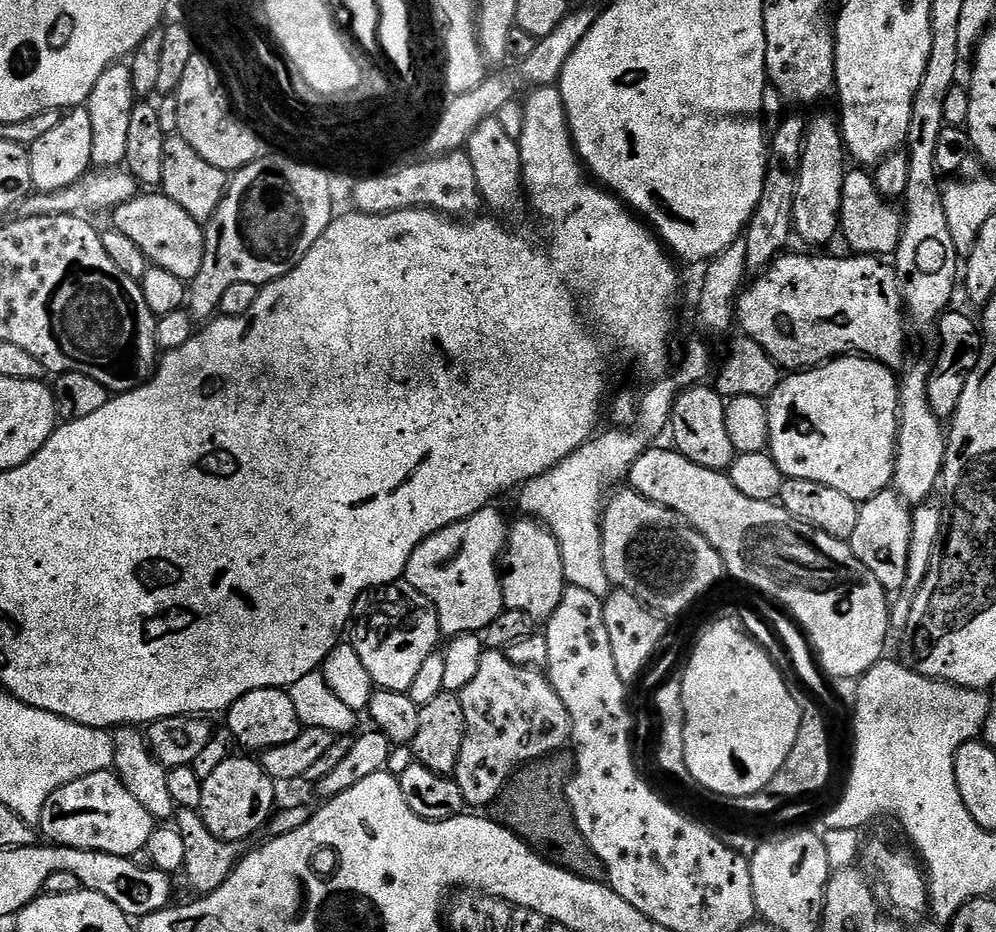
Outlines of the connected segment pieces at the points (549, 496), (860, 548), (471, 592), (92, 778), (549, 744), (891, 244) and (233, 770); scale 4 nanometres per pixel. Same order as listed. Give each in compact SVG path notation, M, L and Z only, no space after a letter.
M686 345L680 361L677 364L675 361L674 371L653 379L649 383L652 385L645 390L644 397L639 397L634 426L612 426L609 432L601 431L593 435L588 443L574 450L574 454L562 458L558 466L538 478L527 480L519 489L520 506L526 511L523 513L539 520L554 534L558 550L562 550L564 579L571 587L590 590L590 594L601 598L608 595L608 565L602 554L602 517L606 497L610 490L615 489L627 477L634 462L642 458L645 450L653 447L663 432L665 435L669 431L676 399L688 388L695 388L707 381L704 379L707 378L708 371L710 376L713 371L711 368L712 356L706 345Z
M885 490L860 504L858 527L850 541L854 554L882 582L889 593L899 593L906 582L906 562L910 558L912 513L895 491Z
M489 506L484 511L474 514L468 520L454 522L436 536L423 540L414 550L412 561L406 566L403 579L414 586L414 590L425 593L436 606L443 631L448 634L480 634L484 625L494 622L502 611L500 582L502 579L498 561L502 556L502 546L508 543L509 521L504 521L496 506Z
M109 770L86 774L86 778L78 778L66 786L54 790L54 794L50 794L50 798L46 798L46 806L42 810L38 828L45 841L61 848L81 848L131 858L136 850L147 848L150 834L157 826L157 821L153 820L150 813L135 800L134 794L130 794L130 790L126 790L126 786L120 781L115 771Z
M485 650L482 663L478 666L478 674L458 695L462 702L462 714L466 714L466 734L462 742L462 754L458 754L454 779L461 788L462 798L469 809L484 810L495 804L496 797L517 768L523 768L531 760L549 756L551 752L561 751L569 743L572 719L562 698L558 698L558 690L554 690L541 669L514 666L514 662L510 662L504 652Z
M852 170L845 171L844 173L844 181L842 182L842 202L840 203L840 231L839 235L842 237L844 236L844 240L846 243L849 244L851 251L858 256L878 256L881 258L888 258L893 255L896 251L896 247L898 246L898 242L900 241L900 235L902 234L902 230L904 229L904 225L902 223L902 212L899 207L891 200L885 200L884 195L879 192L876 188L876 181L873 179L871 175L868 176L866 173L867 171L864 170L856 170L860 172L852 172Z
M234 754L222 762L222 766L217 766L210 778L202 780L202 802L198 809L202 822L215 838L251 841L255 832L265 827L277 807L276 788L277 781L266 774L259 759L248 754Z

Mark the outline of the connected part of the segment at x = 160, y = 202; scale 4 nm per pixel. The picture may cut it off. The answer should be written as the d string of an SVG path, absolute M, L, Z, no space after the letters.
M137 194L130 202L115 208L110 219L119 232L126 234L126 238L130 238L138 250L146 254L149 265L170 270L170 274L185 282L191 282L198 270L202 270L205 229L201 221L190 218L190 214L186 214L186 210L168 196Z

